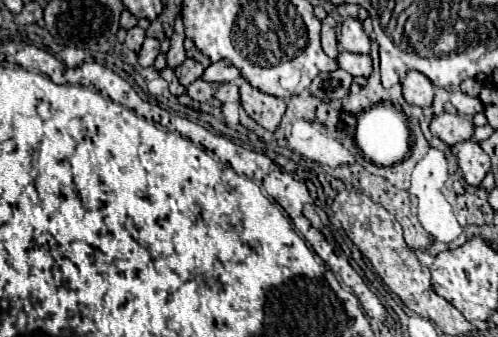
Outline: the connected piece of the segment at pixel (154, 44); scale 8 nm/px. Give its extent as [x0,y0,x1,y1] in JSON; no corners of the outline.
[138,38,160,68]

